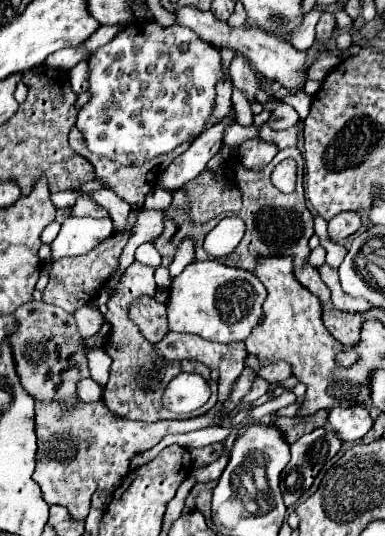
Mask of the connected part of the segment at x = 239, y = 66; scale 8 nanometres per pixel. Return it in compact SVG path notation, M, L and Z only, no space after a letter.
M236 55L234 61L232 61L232 65L230 65L230 77L232 77L232 85L236 89L240 89L248 97L252 113L260 113L264 109L264 105L256 101L256 93L262 89L262 81L252 71L248 59Z

